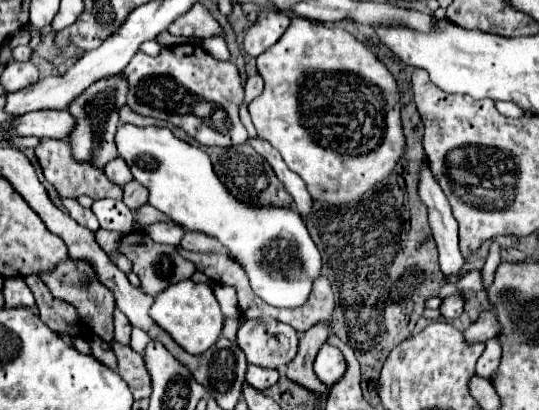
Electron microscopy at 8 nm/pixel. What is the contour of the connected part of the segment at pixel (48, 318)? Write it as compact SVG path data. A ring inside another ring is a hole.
M28 276L24 278L24 282L28 284L28 288L36 298L40 320L54 332L68 332L68 324L80 320L76 308L72 308L68 302L62 302L60 298L54 298L48 286L38 276Z

